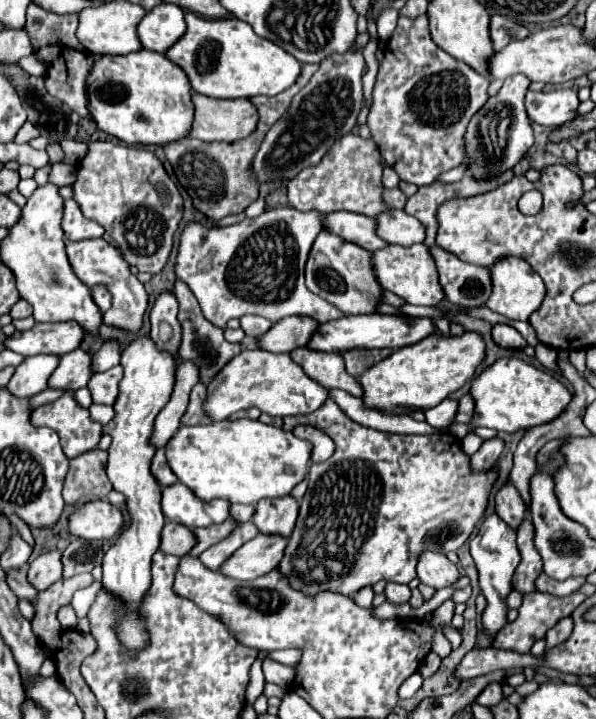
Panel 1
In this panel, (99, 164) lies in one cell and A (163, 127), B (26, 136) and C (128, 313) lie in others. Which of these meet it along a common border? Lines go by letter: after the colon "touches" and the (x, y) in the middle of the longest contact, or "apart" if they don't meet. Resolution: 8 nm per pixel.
A: touches (132, 144)
B: apart
C: touches (121, 253)

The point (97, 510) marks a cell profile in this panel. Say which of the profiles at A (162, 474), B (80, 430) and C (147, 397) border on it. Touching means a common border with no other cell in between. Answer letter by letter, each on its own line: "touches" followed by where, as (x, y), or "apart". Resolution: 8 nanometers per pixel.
A: apart
B: apart
C: touches (117, 533)

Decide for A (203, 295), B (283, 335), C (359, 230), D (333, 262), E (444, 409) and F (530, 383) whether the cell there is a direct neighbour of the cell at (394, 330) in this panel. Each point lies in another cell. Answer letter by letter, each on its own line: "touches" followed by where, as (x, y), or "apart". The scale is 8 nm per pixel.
A: touches (331, 319)
B: touches (311, 335)
C: apart
D: touches (359, 314)
E: apart
F: apart

